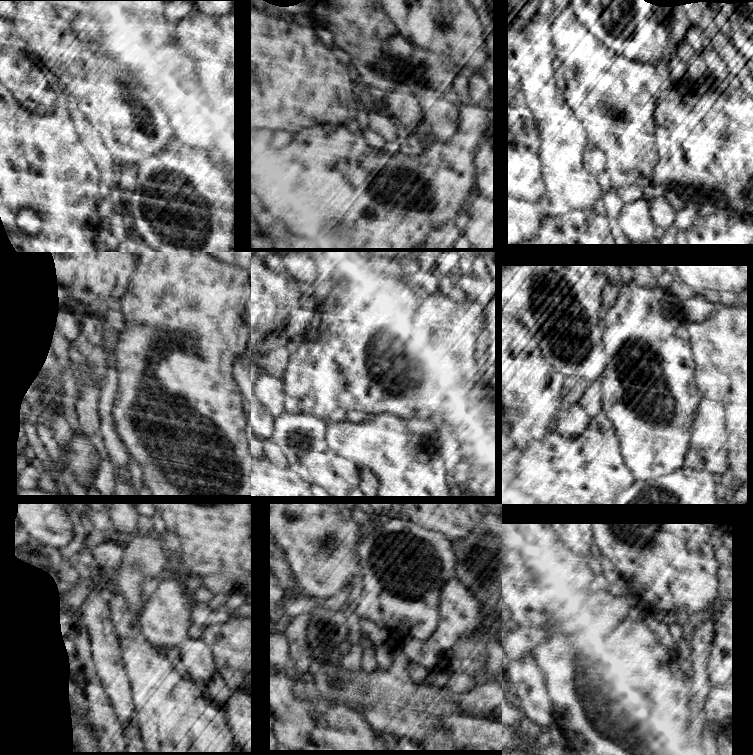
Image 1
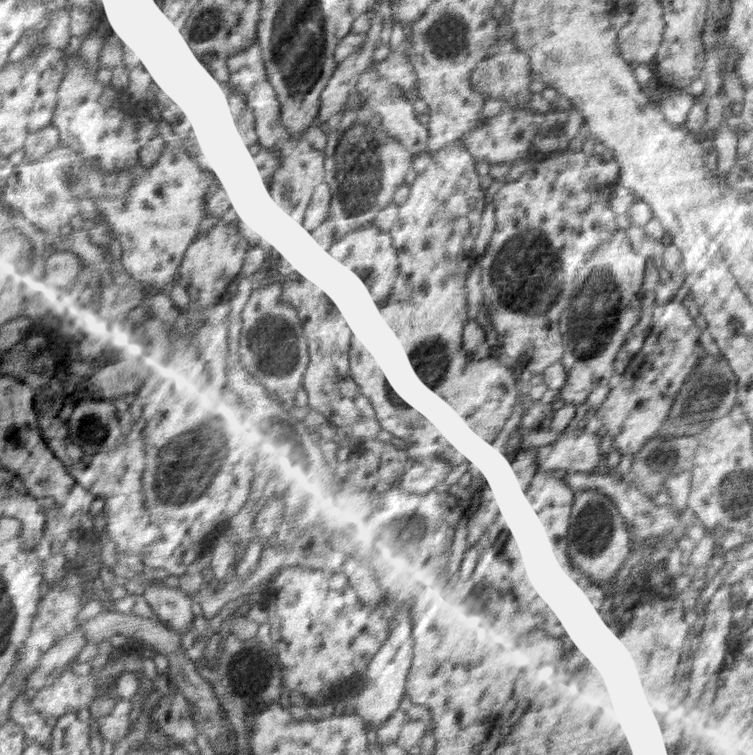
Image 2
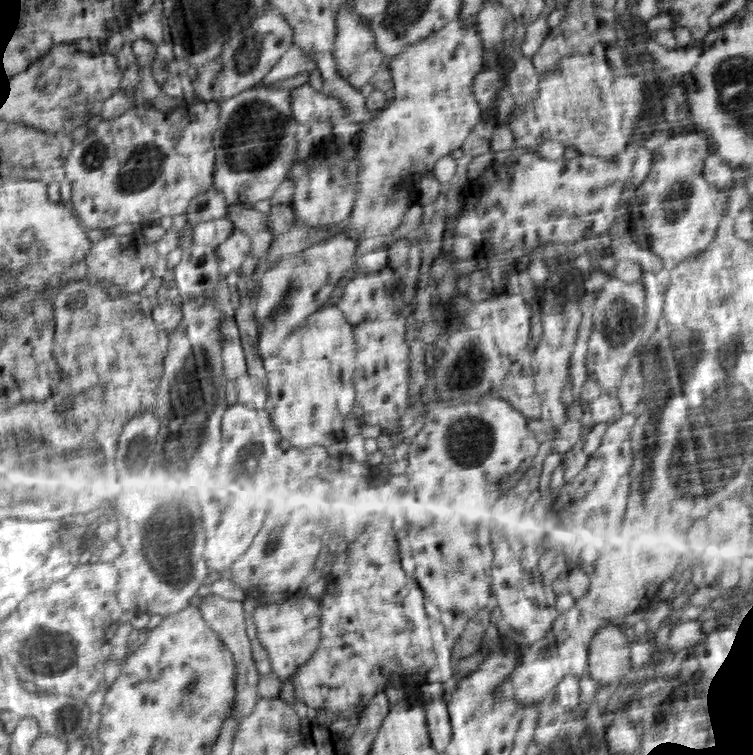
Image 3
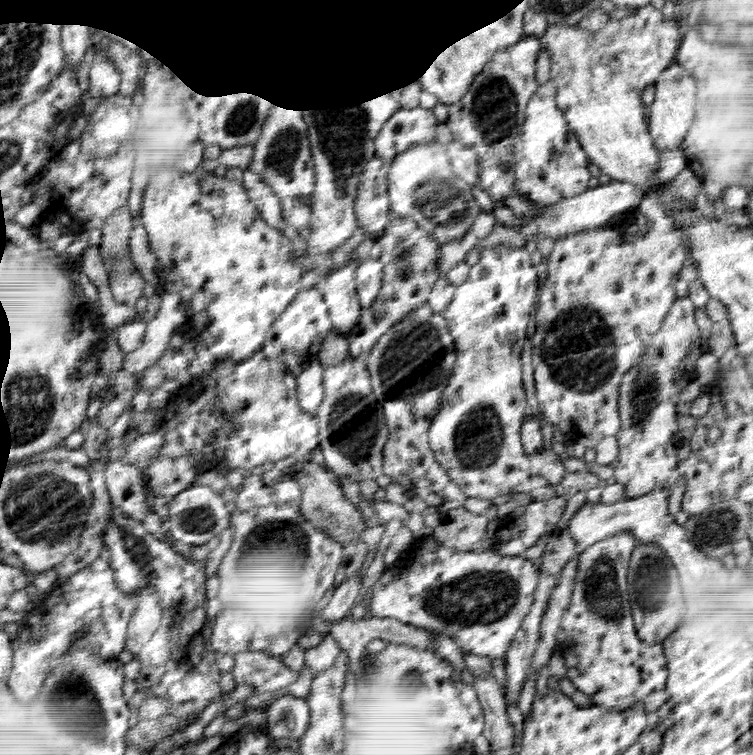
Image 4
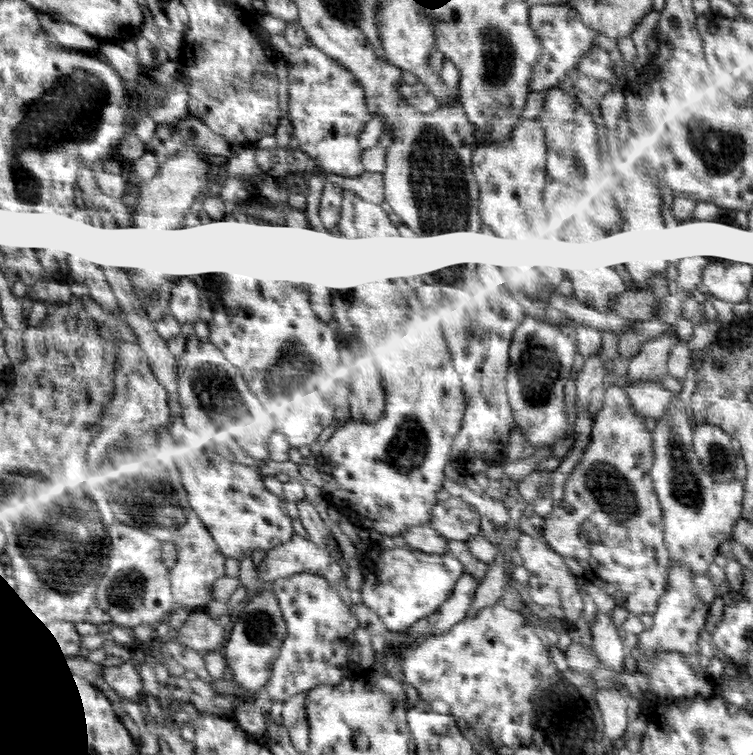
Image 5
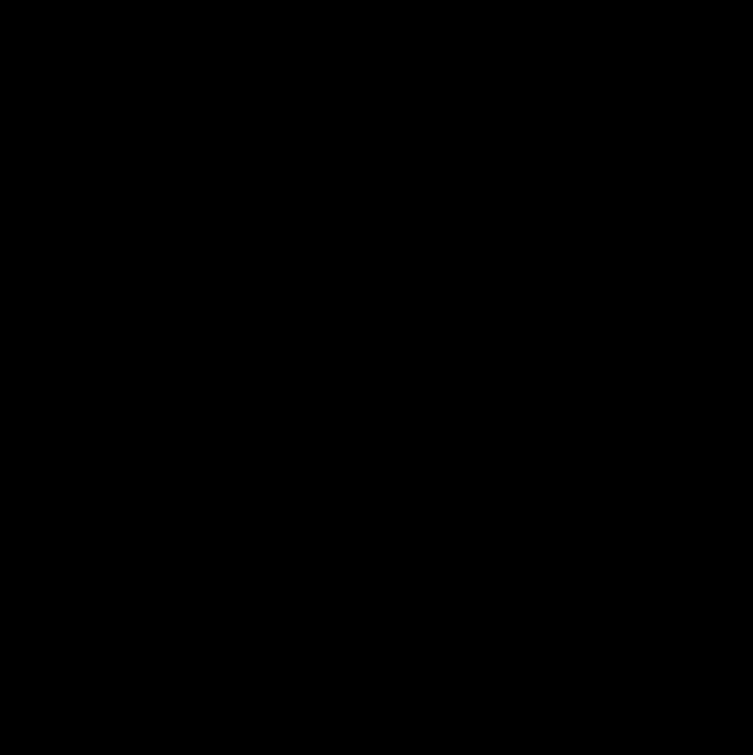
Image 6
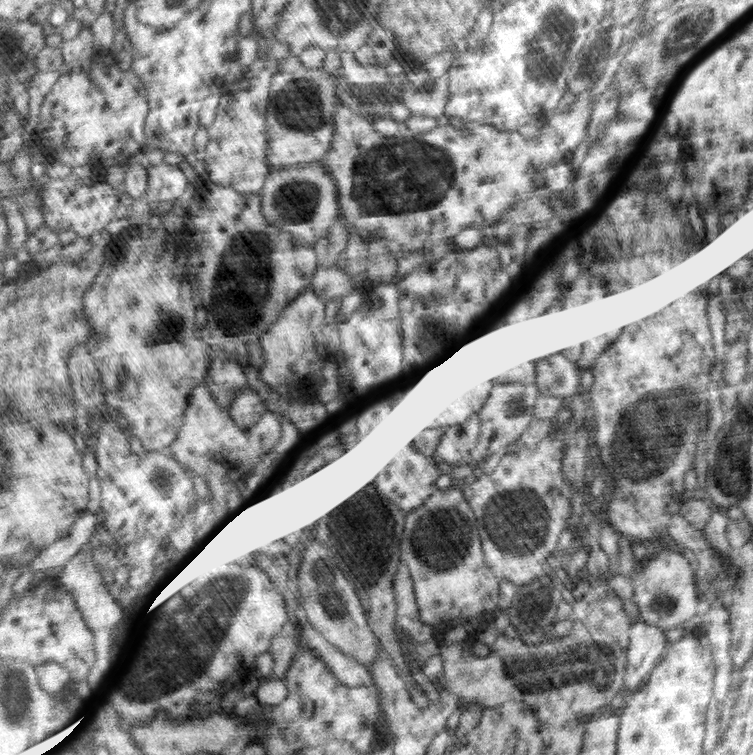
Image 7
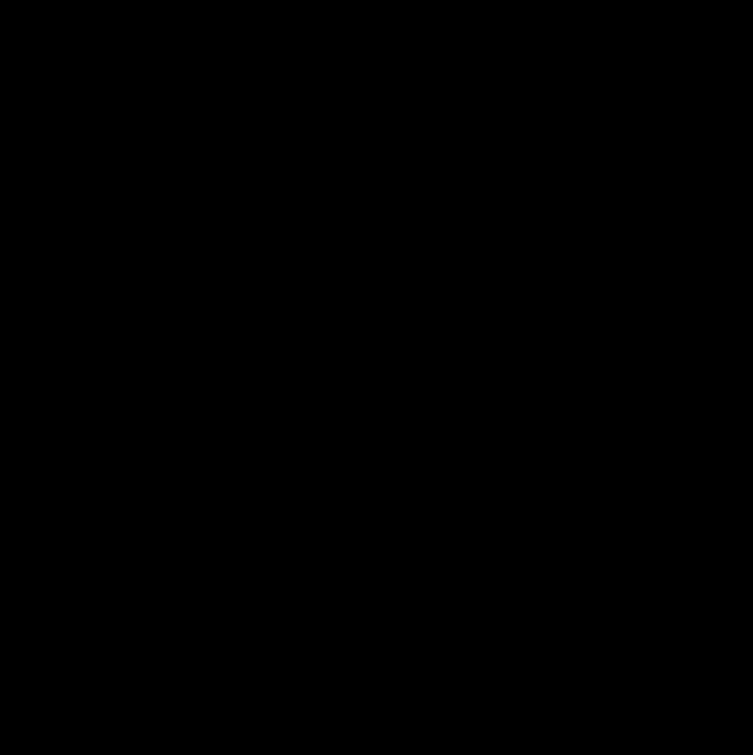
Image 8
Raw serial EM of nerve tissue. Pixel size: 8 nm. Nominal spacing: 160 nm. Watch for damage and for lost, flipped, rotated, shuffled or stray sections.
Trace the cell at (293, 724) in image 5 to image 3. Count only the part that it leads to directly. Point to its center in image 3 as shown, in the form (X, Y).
(531, 621)

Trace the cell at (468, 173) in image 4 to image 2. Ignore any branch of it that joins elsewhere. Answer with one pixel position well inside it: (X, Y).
(397, 70)

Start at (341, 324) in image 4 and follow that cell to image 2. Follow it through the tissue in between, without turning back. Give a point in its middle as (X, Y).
(300, 170)

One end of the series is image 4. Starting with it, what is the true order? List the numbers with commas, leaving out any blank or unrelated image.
4, 2, 5, 3, 1, 7

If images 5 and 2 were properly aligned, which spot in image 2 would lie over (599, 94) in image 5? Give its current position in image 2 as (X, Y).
(166, 108)

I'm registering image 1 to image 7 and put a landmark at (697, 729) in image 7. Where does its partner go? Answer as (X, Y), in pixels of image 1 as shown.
(157, 747)

